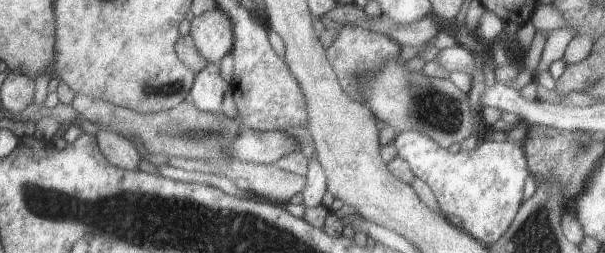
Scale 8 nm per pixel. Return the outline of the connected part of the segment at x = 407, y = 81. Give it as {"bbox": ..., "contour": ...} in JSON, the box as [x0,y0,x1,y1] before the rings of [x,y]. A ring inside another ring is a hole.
{"bbox":[360,57,486,149],"contour":[[[399,57],[390,61],[384,70],[375,77],[364,77],[360,87],[364,94],[366,106],[376,115],[376,118],[386,122],[395,131],[413,130],[428,135],[442,148],[448,149],[451,145],[462,143],[478,131],[480,135],[486,130],[482,124],[481,113],[479,118],[473,117],[468,94],[460,90],[450,79],[424,76],[420,70],[409,72],[401,63]]]}

